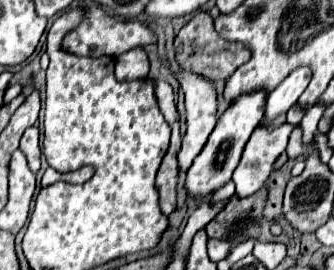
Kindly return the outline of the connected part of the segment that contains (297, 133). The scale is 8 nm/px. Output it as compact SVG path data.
M297 126L293 132L291 132L291 136L289 136L289 146L287 146L287 156L289 158L297 158L299 154L309 154L313 150L313 144L309 144L309 146L303 146L301 144L301 126Z

